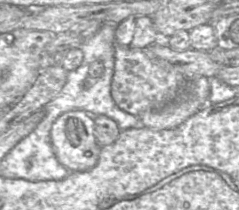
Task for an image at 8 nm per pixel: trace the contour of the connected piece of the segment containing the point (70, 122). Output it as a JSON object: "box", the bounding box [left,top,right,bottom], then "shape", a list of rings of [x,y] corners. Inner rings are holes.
{"box":[50,110,101,172],"shape":[[[72,110],[58,117],[50,138],[57,160],[70,172],[86,172],[97,165],[101,147],[95,138],[94,117],[85,111]]]}

